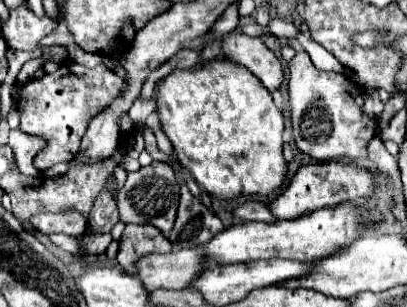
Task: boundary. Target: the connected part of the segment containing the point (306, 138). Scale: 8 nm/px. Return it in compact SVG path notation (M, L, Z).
M305 50L289 62L289 106L295 144L315 160L365 160L367 142L375 136L375 122L363 114L363 92L337 72L317 70Z

